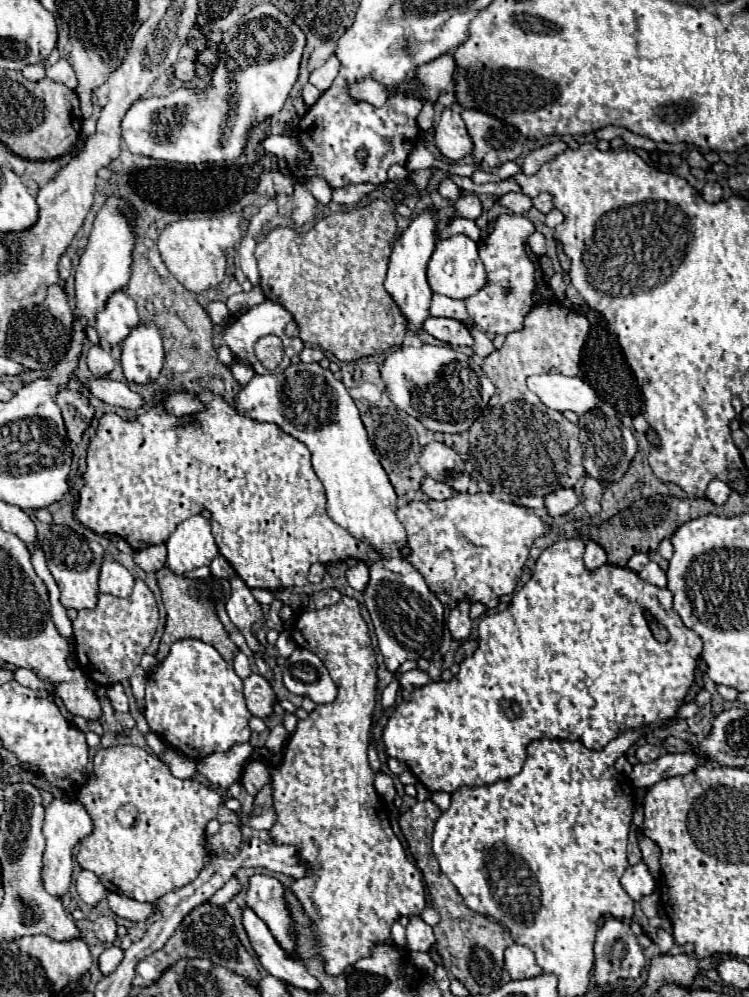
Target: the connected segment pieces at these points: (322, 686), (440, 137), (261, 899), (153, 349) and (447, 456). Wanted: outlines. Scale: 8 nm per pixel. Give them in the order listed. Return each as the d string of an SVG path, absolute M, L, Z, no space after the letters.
M296 649L282 669L284 685L290 693L308 697L316 705L332 703L336 699L336 685L328 675L324 663L308 649Z
M458 109L442 111L440 123L434 129L434 145L450 161L460 161L472 153L472 139Z
M254 875L250 877L248 881L248 889L244 891L244 897L246 897L246 903L248 907L260 917L264 919L264 923L268 925L268 929L272 931L272 935L276 937L276 941L288 951L288 953L294 953L294 937L290 935L290 915L288 915L288 909L284 905L284 899L282 899L282 885L278 879L274 877L266 877L266 875Z
M140 321L122 343L122 369L132 383L150 383L160 375L164 361L162 335L156 323Z
M428 443L420 455L420 467L426 471L426 475L454 487L458 493L464 493L468 489L470 479L464 471L464 461L446 443Z

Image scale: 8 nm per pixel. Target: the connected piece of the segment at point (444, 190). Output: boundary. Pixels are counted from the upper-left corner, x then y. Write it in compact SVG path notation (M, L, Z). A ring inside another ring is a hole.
M448 177L442 179L438 193L440 193L442 197L446 197L446 199L452 199L452 201L456 201L456 199L460 197L460 189L458 189L458 187L448 179Z

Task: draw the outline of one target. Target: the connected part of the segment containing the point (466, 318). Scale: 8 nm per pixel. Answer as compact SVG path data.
M432 295L430 315L432 315L432 317L448 317L448 319L456 319L456 321L468 325L468 327L474 327L472 317L468 315L468 309L466 309L464 301L458 301L458 299L452 299L452 297Z

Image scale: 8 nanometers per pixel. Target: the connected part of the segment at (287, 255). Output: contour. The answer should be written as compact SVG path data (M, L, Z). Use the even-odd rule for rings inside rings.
M376 200L366 207L346 213L330 213L316 221L316 225L306 233L296 233L294 227L274 227L262 241L258 241L256 259L260 287L266 299L280 303L292 313L304 343L320 345L324 351L334 353L338 361L356 361L360 357L382 353L388 347L402 345L404 337L408 335L408 323L400 307L396 307L396 301L388 295L388 291L384 291L390 241L396 233L394 220L392 206L384 200Z

